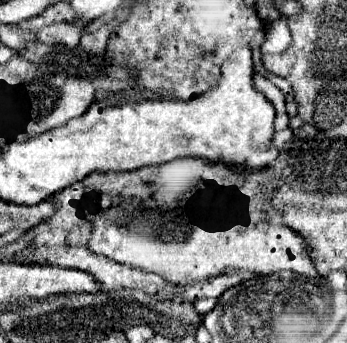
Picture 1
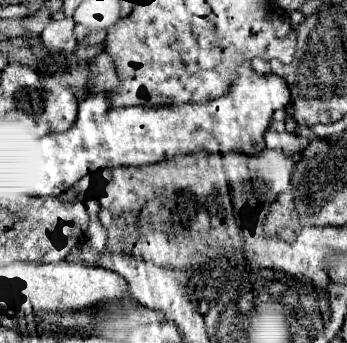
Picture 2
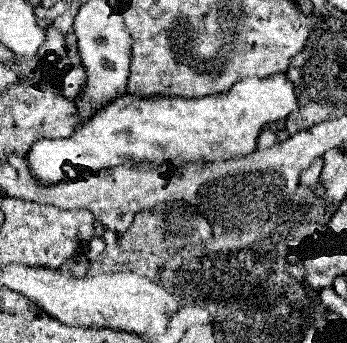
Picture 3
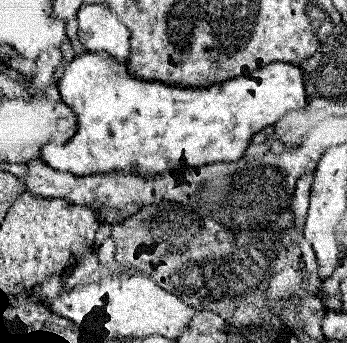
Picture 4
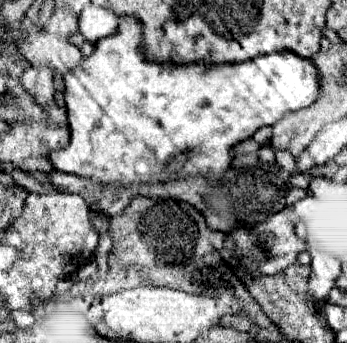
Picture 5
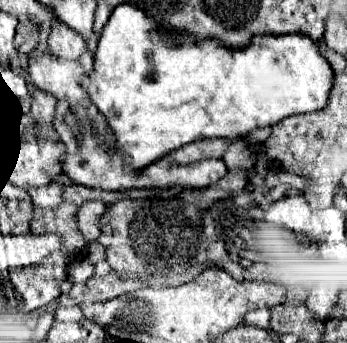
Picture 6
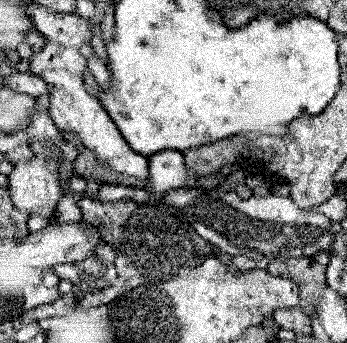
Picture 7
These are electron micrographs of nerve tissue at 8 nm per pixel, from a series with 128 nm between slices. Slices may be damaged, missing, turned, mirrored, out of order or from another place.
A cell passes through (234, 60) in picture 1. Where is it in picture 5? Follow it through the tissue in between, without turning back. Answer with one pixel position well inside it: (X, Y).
(129, 118)

